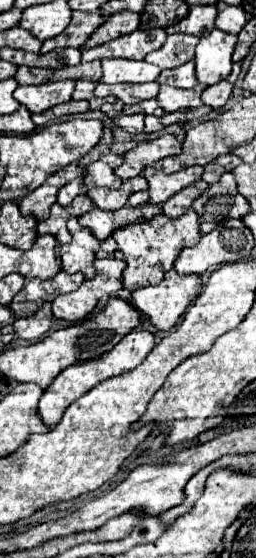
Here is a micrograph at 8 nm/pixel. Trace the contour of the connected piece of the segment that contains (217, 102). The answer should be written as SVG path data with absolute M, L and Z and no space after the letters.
M234 63L234 65L232 65L232 73L230 73L226 79L222 79L222 81L216 83L216 85L206 87L204 93L202 93L204 105L210 105L212 109L224 107L226 101L228 101L228 97L230 97L230 93L232 93L232 87L234 87L234 83L236 83L238 73L240 73L240 63Z

